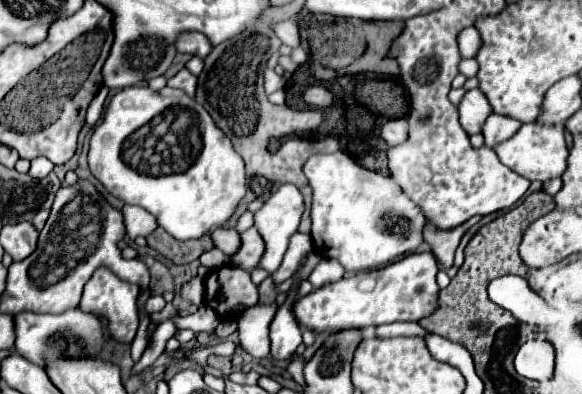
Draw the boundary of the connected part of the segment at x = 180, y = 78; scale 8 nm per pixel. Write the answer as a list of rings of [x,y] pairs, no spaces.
[[[182,69],[172,79],[168,79],[168,85],[176,87],[176,89],[184,89],[190,97],[194,97],[194,91],[196,91],[196,85],[198,85],[198,77],[192,75],[188,69]]]

